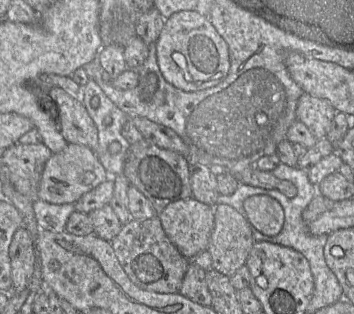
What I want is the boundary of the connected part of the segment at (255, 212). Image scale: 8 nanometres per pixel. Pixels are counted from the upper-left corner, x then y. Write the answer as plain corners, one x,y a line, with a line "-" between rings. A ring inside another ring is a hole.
252,195
243,203
246,218
259,232
266,236
278,235
285,222
281,203
268,195

